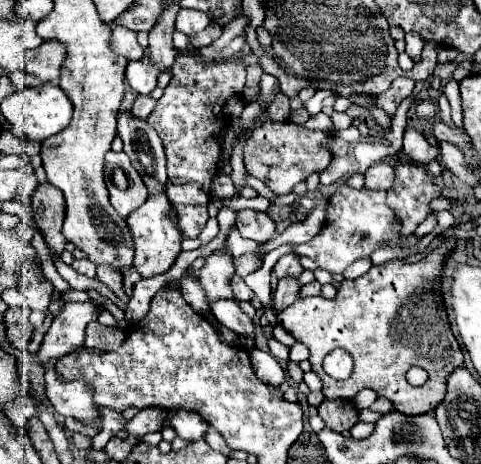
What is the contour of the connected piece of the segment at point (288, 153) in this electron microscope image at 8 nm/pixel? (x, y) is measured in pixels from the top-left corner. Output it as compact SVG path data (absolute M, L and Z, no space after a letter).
M265 121L261 127L251 131L251 137L243 147L243 163L249 175L267 183L277 195L287 195L311 173L321 173L327 169L331 151L325 145L331 137L331 133L311 131L293 121Z

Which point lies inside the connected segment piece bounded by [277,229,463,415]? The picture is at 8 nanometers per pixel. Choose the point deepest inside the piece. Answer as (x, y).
(393, 317)

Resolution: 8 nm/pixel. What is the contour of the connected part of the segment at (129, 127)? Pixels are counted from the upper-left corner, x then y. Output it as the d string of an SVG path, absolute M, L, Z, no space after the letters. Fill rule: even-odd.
M129 113L119 115L117 131L123 139L125 153L129 155L137 173L141 175L149 195L165 195L167 171L163 143L159 135L149 127L147 121L133 119L133 115Z

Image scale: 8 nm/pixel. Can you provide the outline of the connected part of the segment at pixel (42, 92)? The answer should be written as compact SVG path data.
M43 83L39 87L25 87L15 91L13 95L5 97L1 101L1 113L11 123L11 131L21 141L43 141L67 127L73 113L73 103L69 103L69 97L61 91L59 85Z

